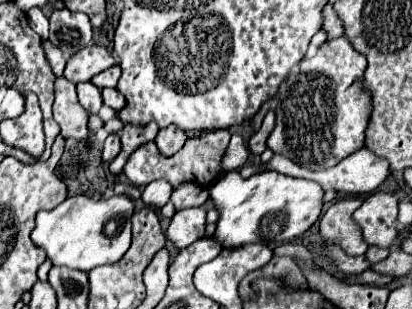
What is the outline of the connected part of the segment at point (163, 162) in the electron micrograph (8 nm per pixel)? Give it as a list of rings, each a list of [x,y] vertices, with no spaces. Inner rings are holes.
[[[225,129],[209,131],[209,133],[205,133],[205,139],[203,137],[187,139],[187,143],[171,157],[163,157],[153,141],[145,143],[129,157],[129,161],[125,165],[125,175],[137,187],[145,187],[147,183],[151,183],[155,179],[167,179],[173,187],[177,187],[181,181],[193,181],[197,185],[207,187],[221,175],[219,161],[223,157],[223,151],[225,151],[229,139],[231,139],[231,133]]]

